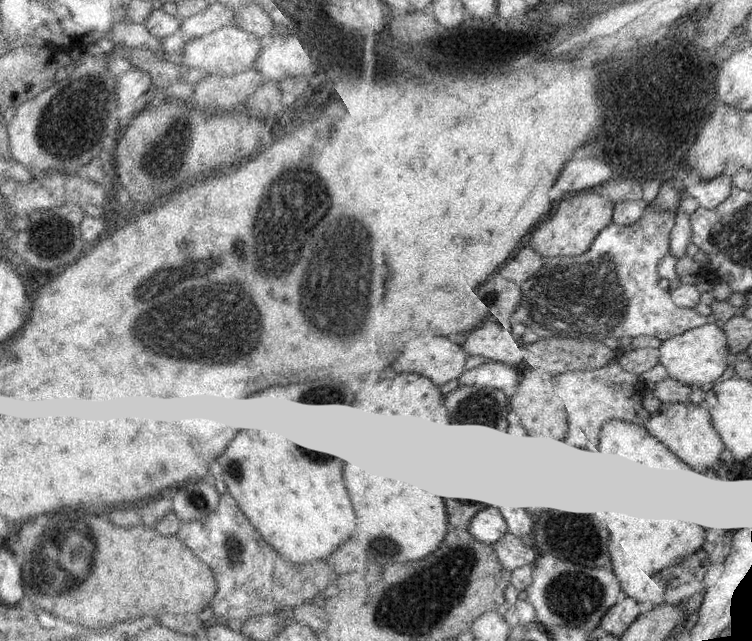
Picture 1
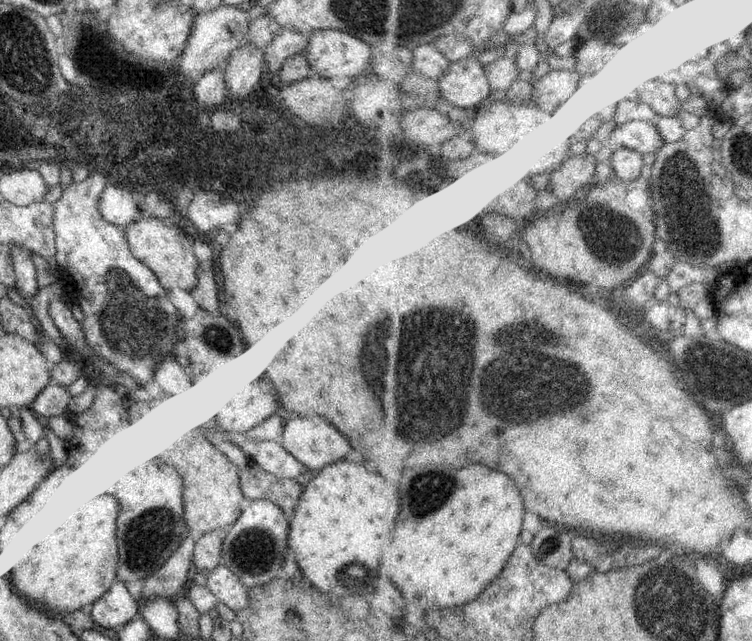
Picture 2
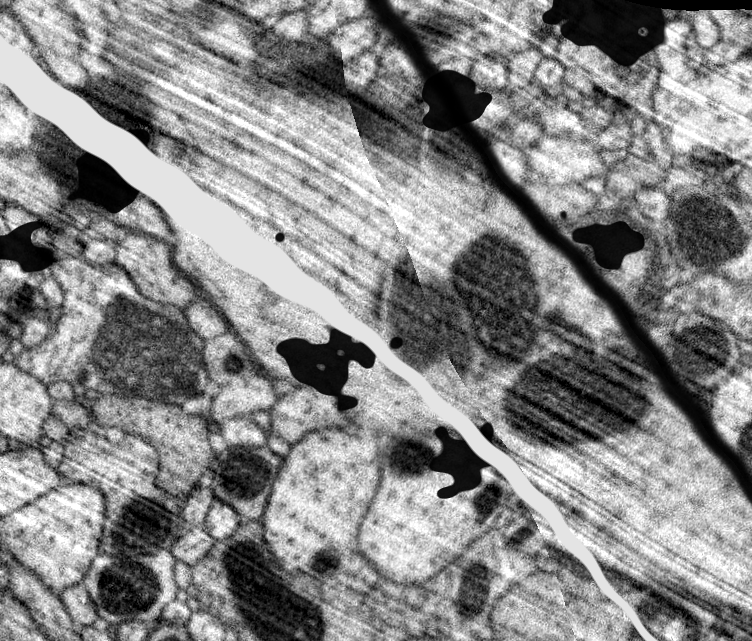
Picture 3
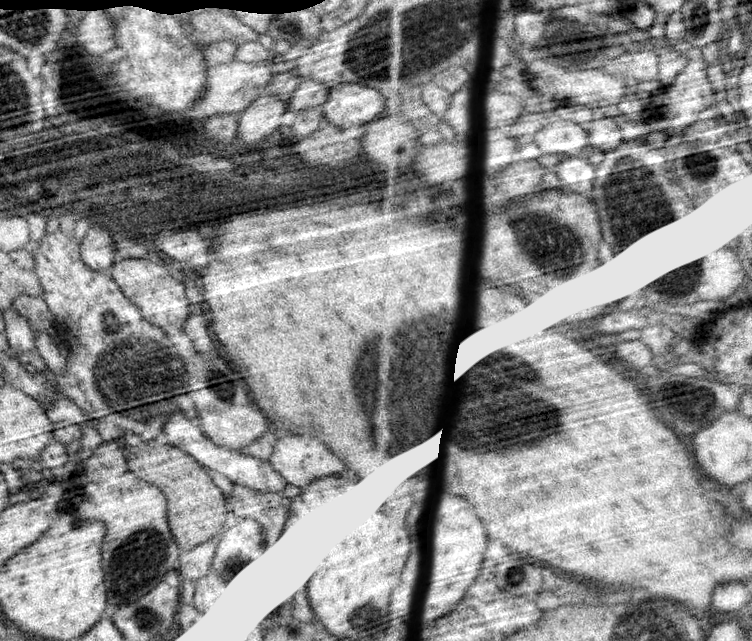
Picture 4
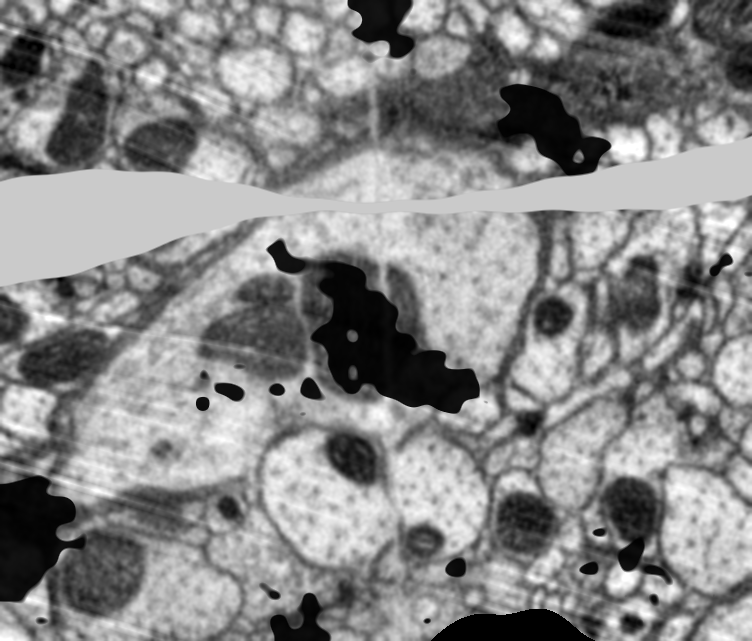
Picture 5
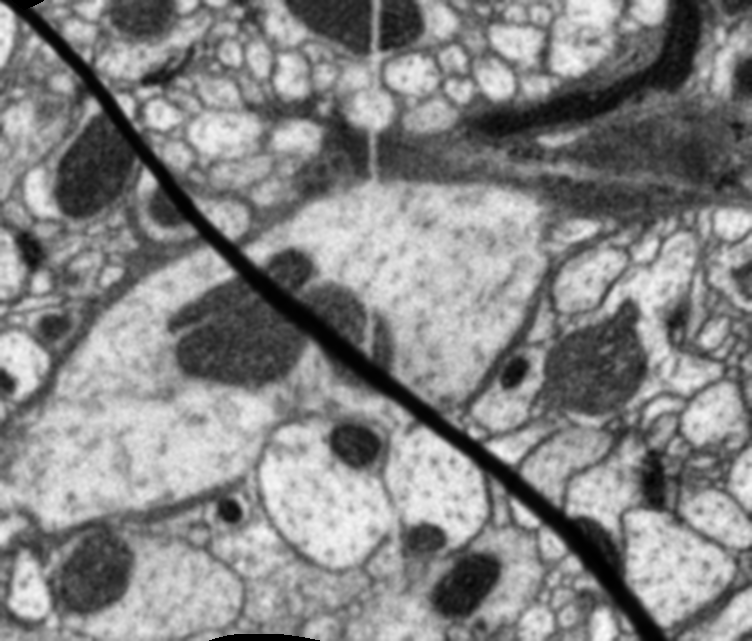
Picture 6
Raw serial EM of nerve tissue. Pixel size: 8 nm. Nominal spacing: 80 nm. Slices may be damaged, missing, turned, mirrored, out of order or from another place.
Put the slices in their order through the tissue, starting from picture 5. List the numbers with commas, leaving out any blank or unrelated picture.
5, 2, 4, 6, 1, 3

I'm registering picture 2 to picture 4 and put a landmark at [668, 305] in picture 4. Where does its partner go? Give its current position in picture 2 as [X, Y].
[697, 262]

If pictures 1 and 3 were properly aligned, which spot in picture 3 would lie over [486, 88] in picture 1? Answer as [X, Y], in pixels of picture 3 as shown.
[290, 119]

